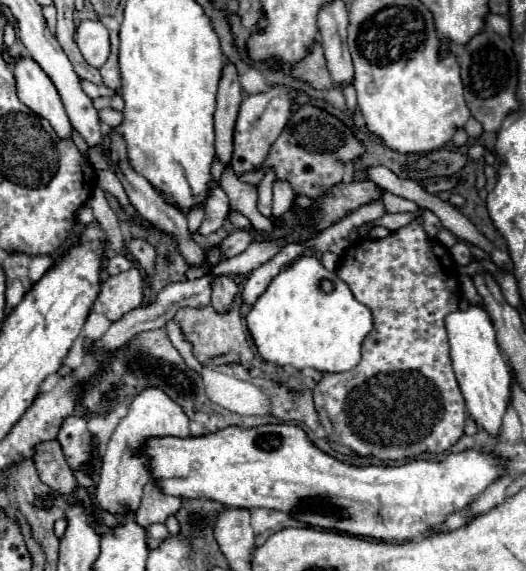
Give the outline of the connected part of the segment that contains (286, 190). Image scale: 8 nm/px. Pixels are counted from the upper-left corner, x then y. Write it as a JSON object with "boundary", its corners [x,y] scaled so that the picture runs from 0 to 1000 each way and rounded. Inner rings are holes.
{"boundary":[[[529,313],[521,320],[521,359],[517,359],[521,377],[544,373],[551,366],[551,359],[555,359],[555,349],[559,349],[559,335],[555,335],[551,320],[548,317],[536,320],[536,313]]]}

